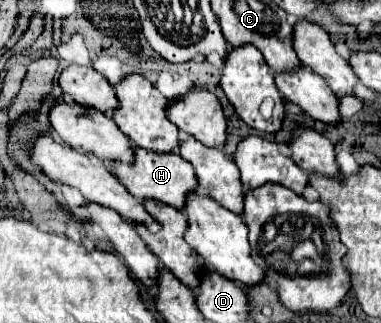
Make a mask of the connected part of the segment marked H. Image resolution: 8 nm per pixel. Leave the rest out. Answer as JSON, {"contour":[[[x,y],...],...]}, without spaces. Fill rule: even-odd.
{"contour":[[[137,147],[135,151],[135,163],[133,165],[125,165],[125,163],[113,163],[111,165],[113,171],[117,173],[117,177],[121,179],[121,183],[129,189],[129,193],[137,199],[153,199],[159,203],[165,203],[169,207],[175,207],[179,211],[185,209],[185,201],[187,195],[197,191],[197,181],[195,181],[195,171],[191,169],[191,163],[185,161],[183,157],[175,155],[175,153],[167,153],[167,155],[159,155],[147,149]]]}

